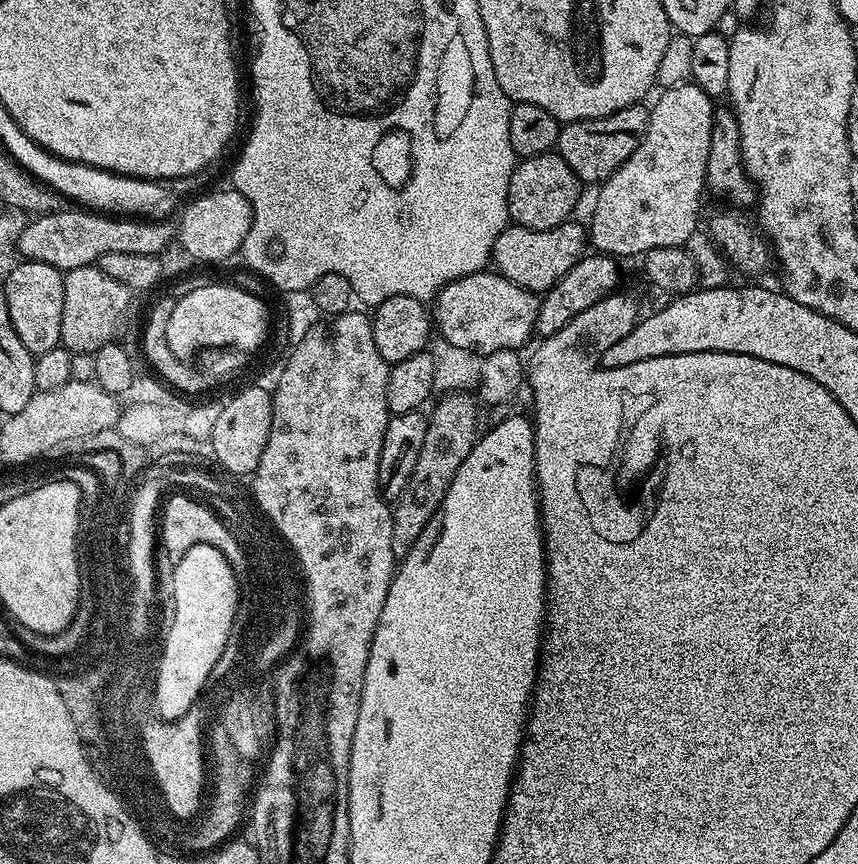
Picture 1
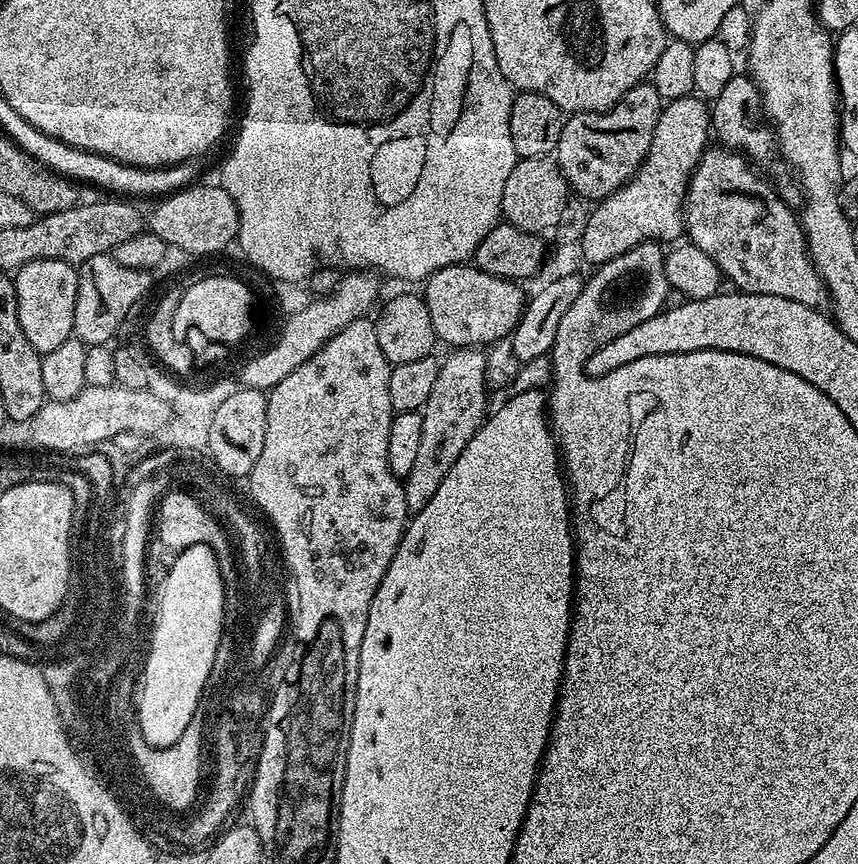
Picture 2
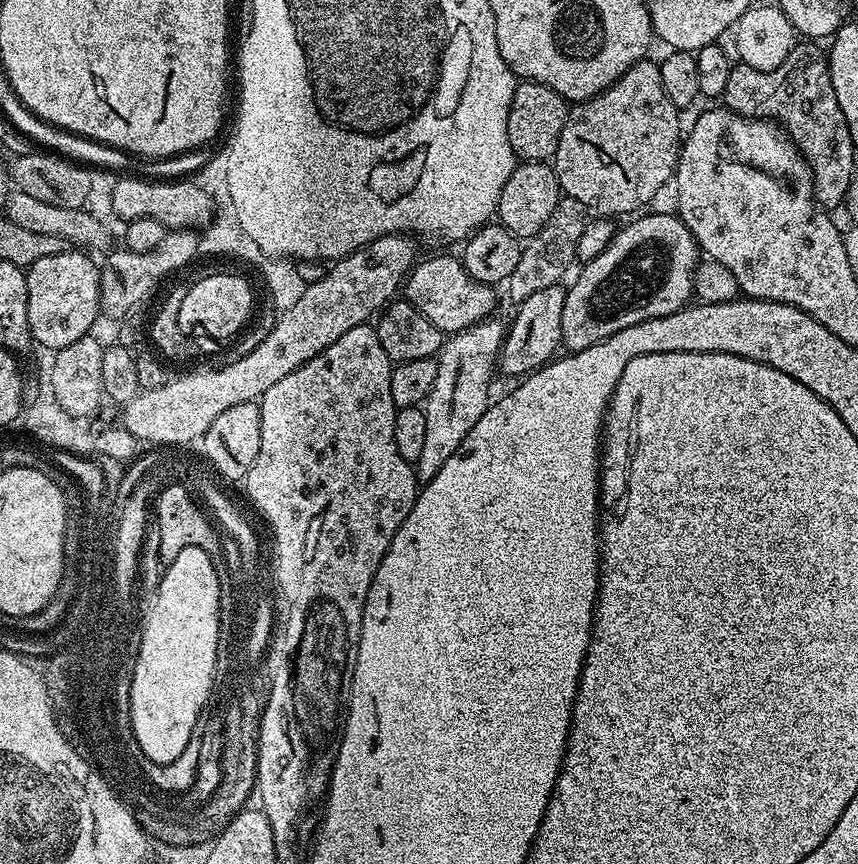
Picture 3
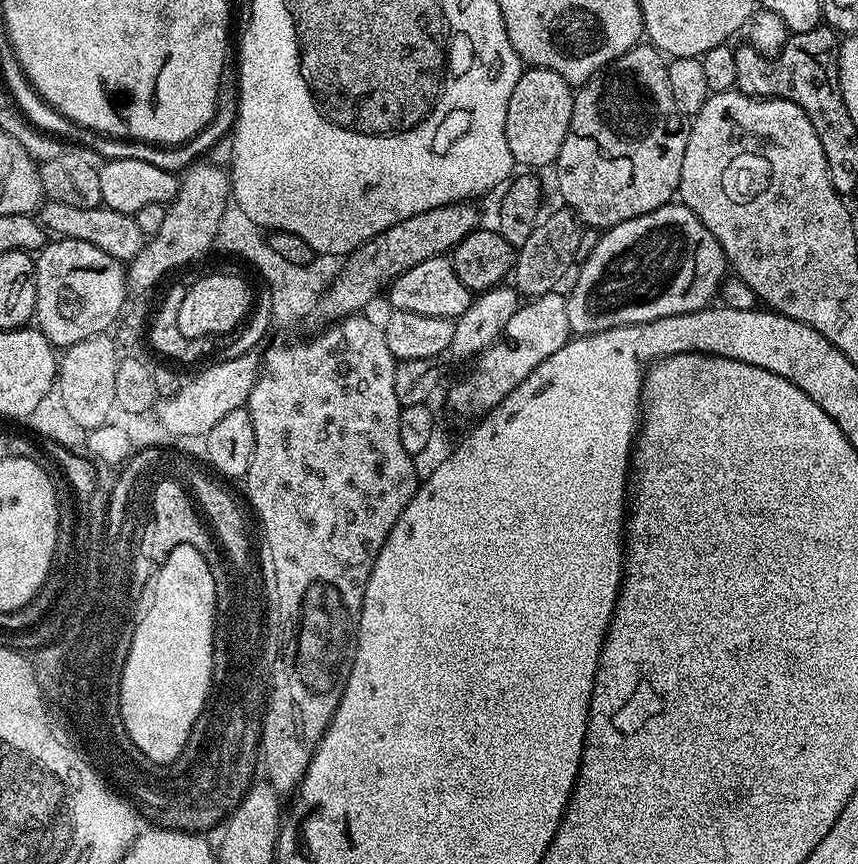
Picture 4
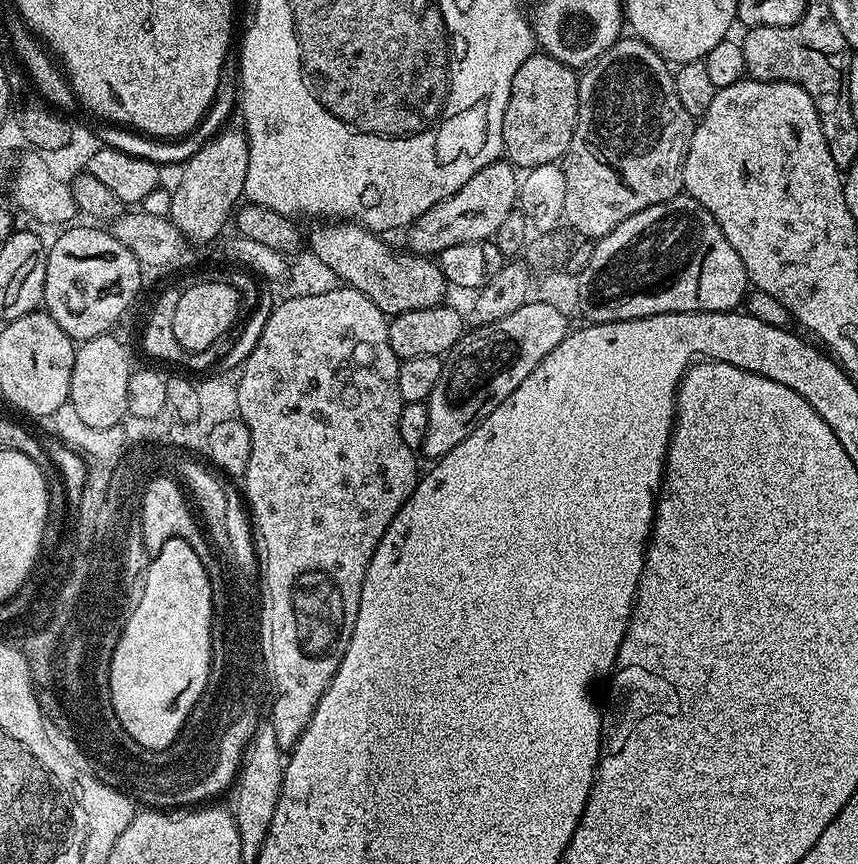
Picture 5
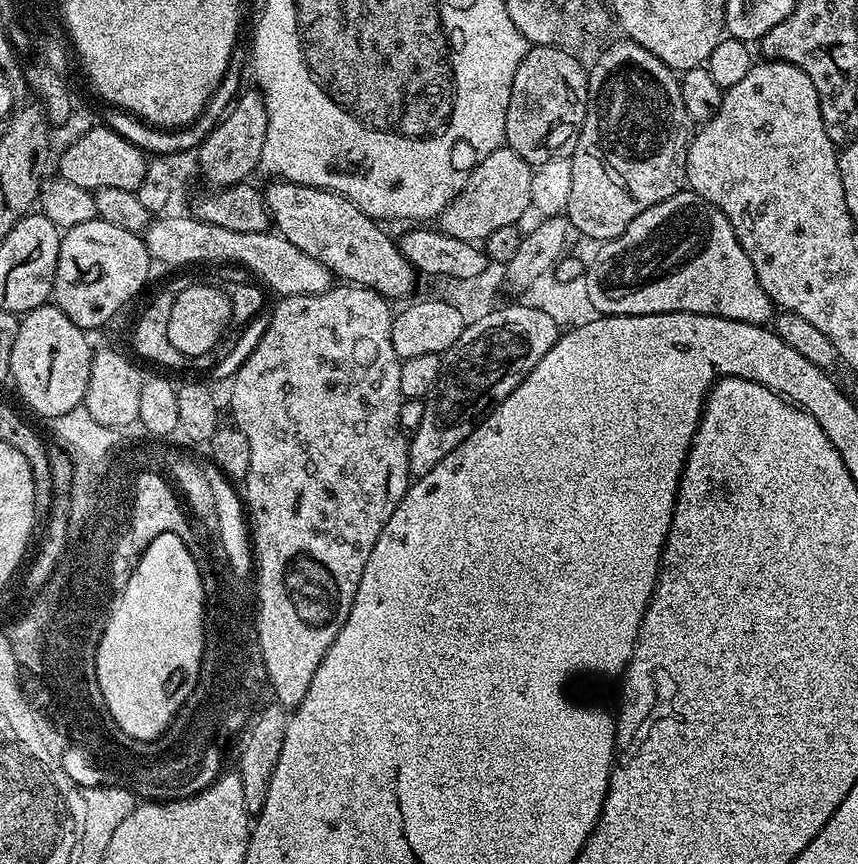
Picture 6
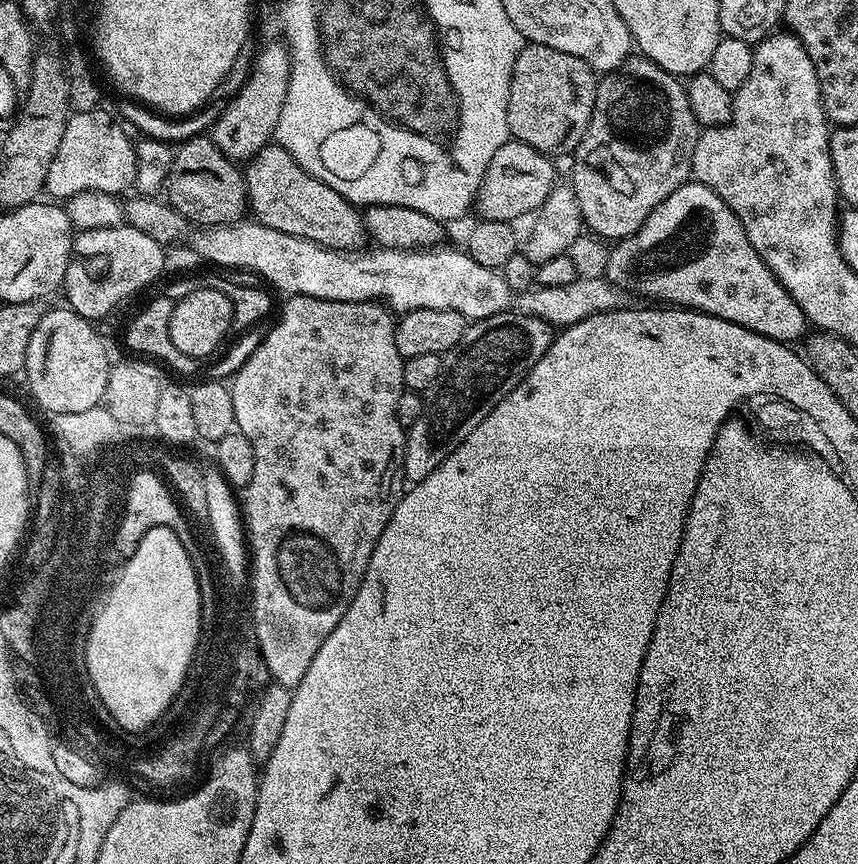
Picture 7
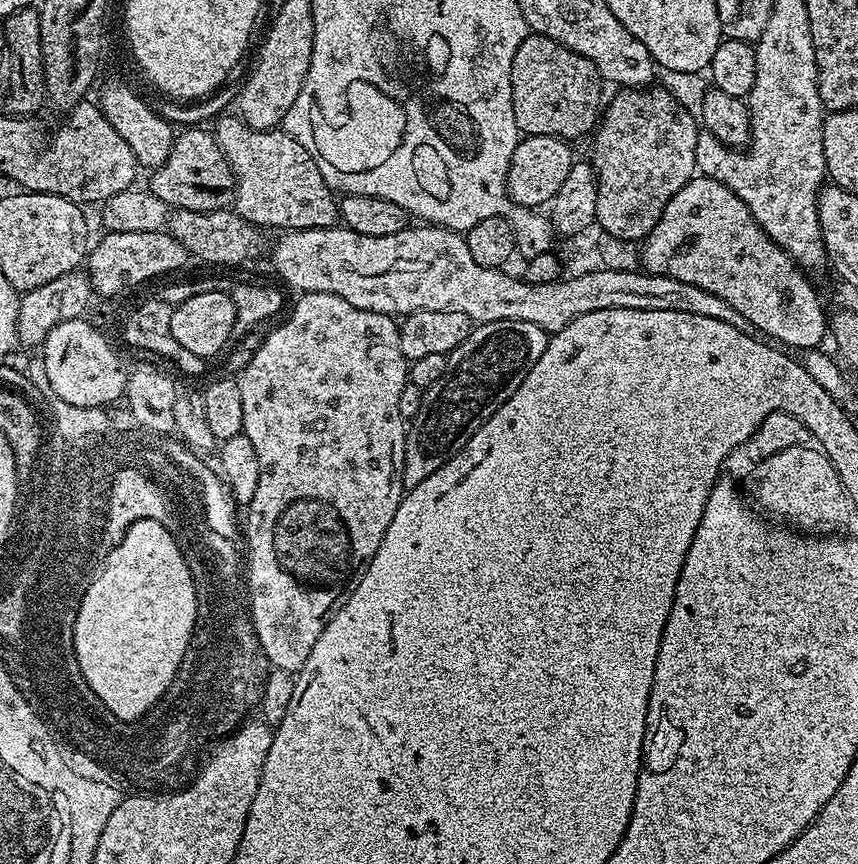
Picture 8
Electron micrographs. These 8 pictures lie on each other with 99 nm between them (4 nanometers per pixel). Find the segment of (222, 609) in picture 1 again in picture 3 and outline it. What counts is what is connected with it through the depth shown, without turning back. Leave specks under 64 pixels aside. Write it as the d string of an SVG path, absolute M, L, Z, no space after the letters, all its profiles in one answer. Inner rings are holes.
M186 546L178 551L177 558L165 570L155 596L147 605L148 617L145 620L143 617L140 628L144 634L144 656L140 656L138 661L130 702L136 747L139 755L150 758L150 762L174 762L174 758L186 750L186 742L190 742L196 719L203 713L212 676L216 672L212 666L212 648L216 648L216 635L219 633L219 600L218 574L215 573L211 554L198 546Z

